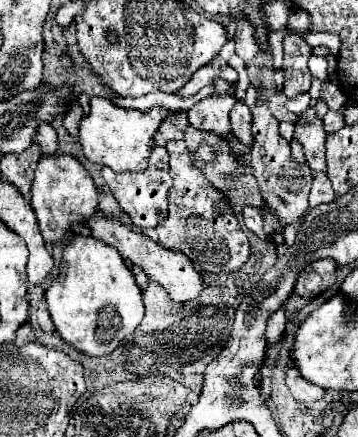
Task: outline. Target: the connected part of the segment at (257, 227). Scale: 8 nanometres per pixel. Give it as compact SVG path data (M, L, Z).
M246 206L244 208L244 222L248 226L248 230L252 230L258 238L262 240L268 240L268 242L274 242L272 234L264 232L264 222L262 222L262 216L258 212L258 208L252 208L252 206Z

